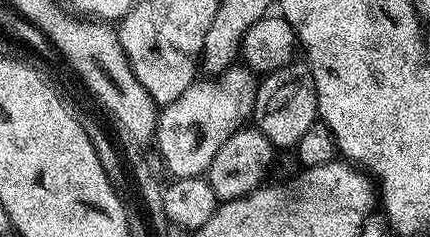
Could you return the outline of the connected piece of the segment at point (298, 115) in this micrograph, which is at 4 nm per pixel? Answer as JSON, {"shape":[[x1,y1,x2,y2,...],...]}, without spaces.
{"shape":[[292,60,291,64,266,74,258,82,255,90,253,121,271,140,272,146,280,150,287,151,299,144,301,135,305,135,305,131,313,127,318,111,313,75,306,60]]}

